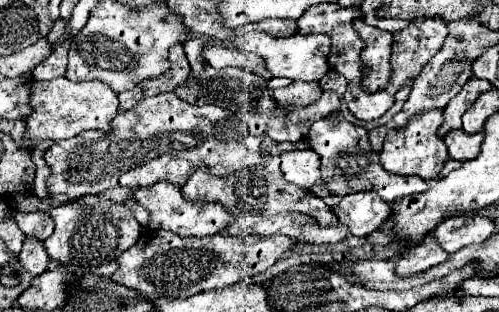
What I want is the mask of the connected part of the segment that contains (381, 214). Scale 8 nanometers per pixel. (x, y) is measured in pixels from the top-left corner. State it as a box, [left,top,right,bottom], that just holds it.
[331,191,391,236]

